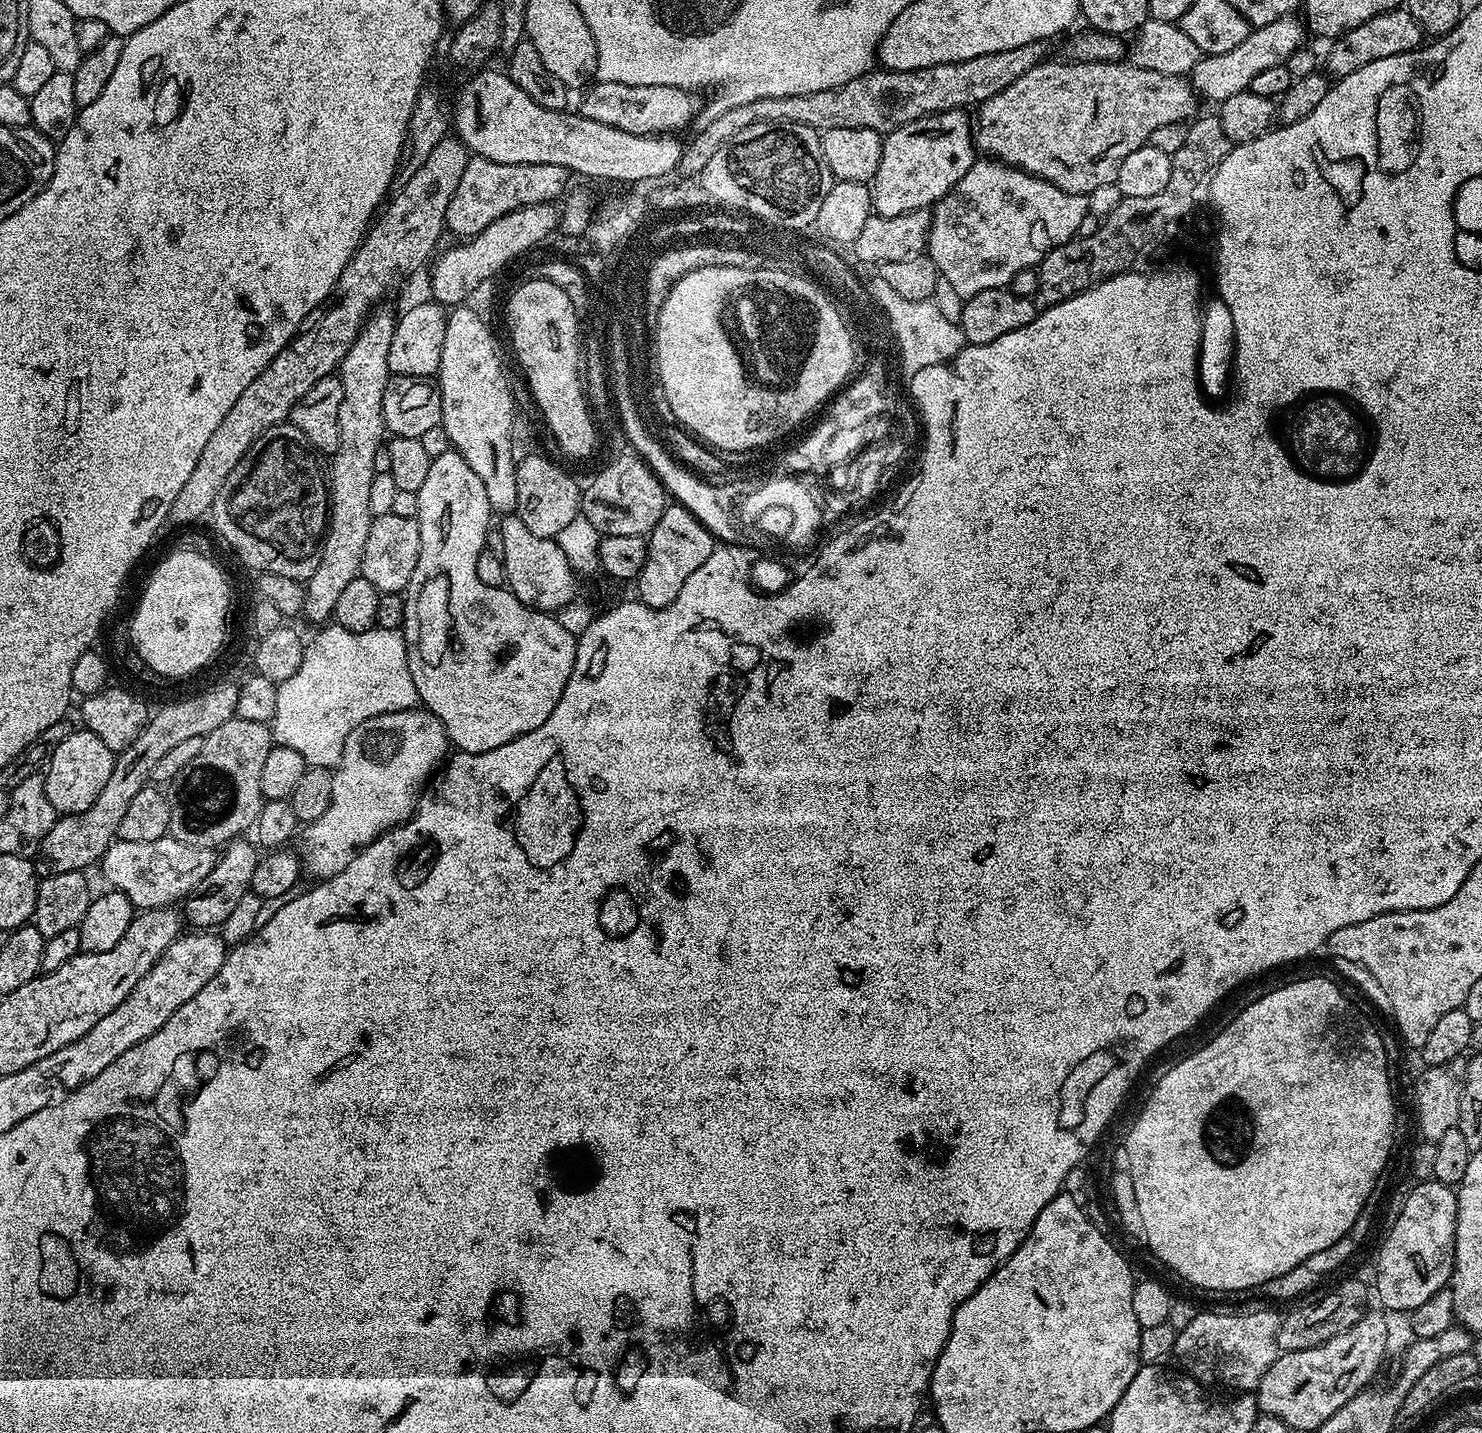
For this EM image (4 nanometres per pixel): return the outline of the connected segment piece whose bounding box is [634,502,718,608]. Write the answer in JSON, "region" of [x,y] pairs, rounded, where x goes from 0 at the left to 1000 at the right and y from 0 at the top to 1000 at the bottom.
{"region":[[[458,350],[451,351],[449,355],[447,361],[440,368],[440,371],[436,375],[437,378],[437,386],[436,387],[436,395],[433,395],[432,401],[428,405],[428,415],[432,421],[439,424],[451,424],[455,417],[463,407],[463,403],[479,389],[479,387],[484,382],[478,368],[468,359],[466,355],[462,354]]]}

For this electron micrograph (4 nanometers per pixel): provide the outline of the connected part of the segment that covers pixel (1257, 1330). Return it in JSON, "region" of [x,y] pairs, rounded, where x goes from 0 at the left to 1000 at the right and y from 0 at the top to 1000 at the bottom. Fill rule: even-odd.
{"region":[[[810,914],[808,918],[803,925],[801,925],[797,930],[794,930],[794,939],[791,943],[791,946],[792,949],[794,949],[797,952],[798,957],[801,960],[804,960],[808,966],[810,967],[816,967],[815,966],[818,966],[821,969],[832,969],[831,971],[834,973],[842,973],[845,970],[850,969],[852,962],[854,959],[854,956],[857,956],[857,953],[861,949],[861,947],[864,946],[864,942],[862,939],[862,925],[864,925],[864,916],[862,916],[835,916],[834,917],[822,917],[821,916],[815,916],[818,914]]]}

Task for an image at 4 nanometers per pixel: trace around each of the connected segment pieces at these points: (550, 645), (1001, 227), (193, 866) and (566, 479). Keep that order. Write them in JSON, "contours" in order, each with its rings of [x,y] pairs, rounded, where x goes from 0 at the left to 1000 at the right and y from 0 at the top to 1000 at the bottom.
{"contours":[[[[303,314],[291,319],[291,324],[287,336],[285,338],[285,342],[281,343],[281,347],[282,348],[282,356],[280,361],[283,365],[285,384],[282,389],[282,395],[279,395],[279,401],[277,401],[277,406],[272,414],[273,438],[271,439],[277,462],[277,470],[279,473],[279,482],[282,482],[283,485],[283,491],[296,500],[303,517],[310,524],[325,526],[328,523],[336,523],[336,521],[341,521],[341,518],[344,518],[352,512],[358,512],[358,509],[363,509],[363,507],[366,507],[366,504],[368,504],[368,501],[371,501],[374,493],[377,493],[377,490],[379,487],[382,476],[385,476],[385,470],[387,468],[389,445],[385,440],[382,440],[382,437],[379,437],[374,429],[364,427],[362,424],[356,424],[347,414],[343,412],[342,410],[328,409],[328,406],[325,406],[325,403],[323,403],[323,387],[327,385],[329,373],[333,368],[333,358],[331,353],[331,348],[328,348],[328,339],[325,339],[325,334],[323,334],[323,331],[320,331],[320,328],[317,328],[314,320],[312,320],[310,315]]],[[[661,110],[650,124],[628,146],[629,160],[626,161],[625,178],[632,184],[636,195],[644,200],[648,208],[669,201],[679,201],[688,189],[698,188],[704,178],[727,164],[730,152],[735,149],[733,137],[719,135],[709,127],[675,114],[671,110]]],[[[115,582],[108,583],[101,588],[88,588],[80,585],[70,594],[66,606],[70,608],[75,619],[85,624],[90,634],[112,634],[123,629],[132,622],[132,619],[144,607],[147,597],[144,592],[128,590],[120,588]]],[[[356,318],[354,321],[352,320],[348,324],[348,336],[350,336],[350,348],[348,348],[348,354],[347,355],[348,359],[350,360],[351,363],[355,366],[355,370],[358,370],[358,373],[363,373],[363,375],[373,376],[381,368],[381,367],[387,364],[387,361],[392,359],[393,357],[393,341],[392,338],[389,338],[389,335],[381,327],[377,327],[372,321],[369,321],[367,318]]]]}

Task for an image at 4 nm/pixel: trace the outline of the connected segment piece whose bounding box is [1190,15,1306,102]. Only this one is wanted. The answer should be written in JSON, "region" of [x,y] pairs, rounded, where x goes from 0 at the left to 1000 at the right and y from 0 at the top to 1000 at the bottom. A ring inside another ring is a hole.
{"region":[[[874,10],[866,11],[862,15],[857,15],[857,18],[845,20],[838,32],[833,32],[833,35],[827,35],[827,38],[812,39],[804,49],[803,58],[805,62],[812,69],[813,67],[818,71],[830,68],[830,66],[843,64],[846,52],[852,52],[852,49],[857,49],[857,46],[868,43],[873,35],[881,33],[881,20],[874,13]]]}

